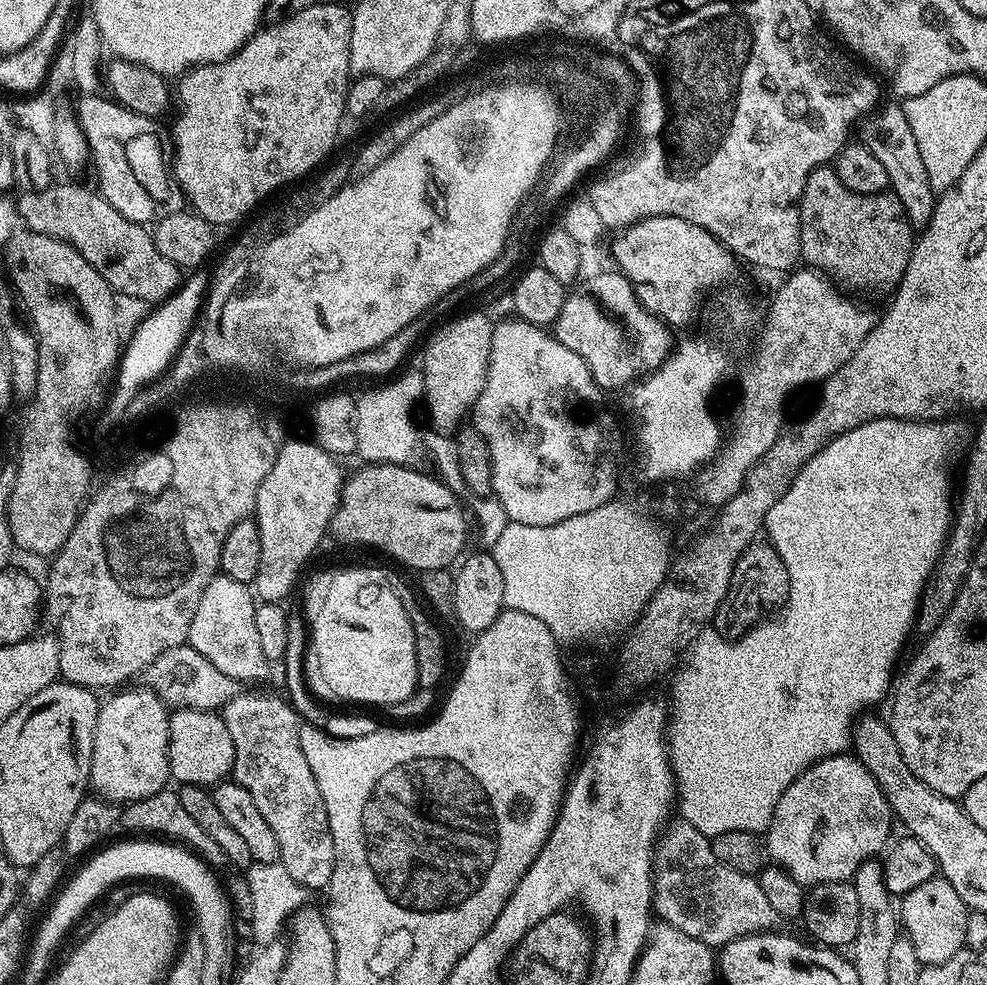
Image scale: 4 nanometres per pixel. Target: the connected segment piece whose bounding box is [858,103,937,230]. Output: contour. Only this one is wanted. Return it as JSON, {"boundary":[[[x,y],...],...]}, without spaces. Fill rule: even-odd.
{"boundary":[[[899,103],[886,104],[864,117],[858,128],[858,140],[866,150],[870,150],[870,154],[874,154],[874,158],[878,158],[878,162],[882,162],[891,191],[900,199],[908,213],[909,224],[913,229],[923,230],[932,217],[937,193],[932,191],[930,178],[926,178],[926,166],[922,162],[922,154],[918,154],[914,134],[910,134],[910,124],[906,122],[903,107]]]}

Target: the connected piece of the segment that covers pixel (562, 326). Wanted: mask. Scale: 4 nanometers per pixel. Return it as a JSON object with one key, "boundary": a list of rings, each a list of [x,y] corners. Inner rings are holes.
{"boundary":[[[619,270],[611,271],[600,272],[589,280],[581,279],[565,295],[562,314],[558,314],[554,325],[556,340],[562,342],[562,346],[574,350],[574,354],[578,354],[582,362],[586,362],[590,374],[604,390],[624,387],[627,389],[637,380],[647,376],[649,372],[653,372],[674,348],[673,329],[641,306],[634,294],[631,282]]]}

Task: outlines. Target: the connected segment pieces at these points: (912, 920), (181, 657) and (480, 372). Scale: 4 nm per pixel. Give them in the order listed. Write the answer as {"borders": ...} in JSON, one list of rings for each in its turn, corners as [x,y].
{"borders":[[[[940,874],[922,882],[922,886],[914,886],[914,890],[898,900],[899,927],[913,944],[914,954],[924,966],[946,962],[946,958],[954,958],[954,954],[965,947],[968,913],[969,909],[957,891]]],[[[188,644],[166,650],[166,654],[158,654],[154,662],[146,670],[147,687],[160,695],[161,700],[173,709],[178,708],[206,708],[209,710],[223,709],[224,705],[237,695],[239,683],[222,674],[218,666],[210,666],[198,650],[194,650]]],[[[468,312],[457,320],[448,320],[428,340],[424,348],[424,399],[432,432],[451,437],[465,423],[472,407],[486,386],[494,320],[484,312]]]]}

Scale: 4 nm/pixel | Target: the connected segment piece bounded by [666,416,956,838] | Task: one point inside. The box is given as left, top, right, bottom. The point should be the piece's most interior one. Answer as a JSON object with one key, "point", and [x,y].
{"point":[860,532]}

